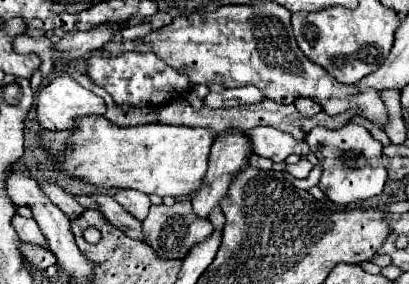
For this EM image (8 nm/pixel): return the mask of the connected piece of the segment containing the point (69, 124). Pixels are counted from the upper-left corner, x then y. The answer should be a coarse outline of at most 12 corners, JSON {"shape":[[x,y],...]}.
{"shape":[[70,75],[54,77],[36,97],[44,129],[72,129],[104,115],[104,99]]}

